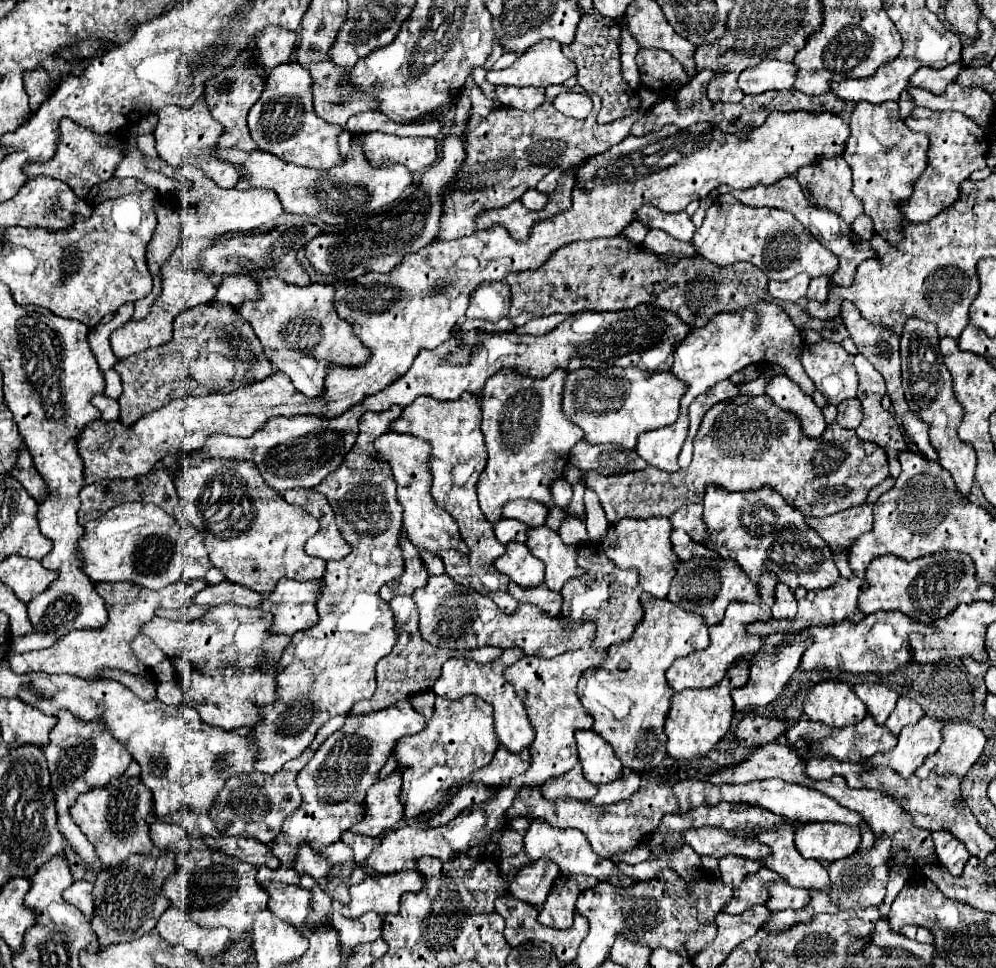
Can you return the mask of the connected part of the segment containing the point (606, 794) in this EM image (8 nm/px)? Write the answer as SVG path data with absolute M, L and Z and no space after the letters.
M625 770L625 774L617 782L599 785L598 792L591 802L599 806L621 802L631 798L631 794L639 790L639 786L641 786L641 774L637 774L635 770Z

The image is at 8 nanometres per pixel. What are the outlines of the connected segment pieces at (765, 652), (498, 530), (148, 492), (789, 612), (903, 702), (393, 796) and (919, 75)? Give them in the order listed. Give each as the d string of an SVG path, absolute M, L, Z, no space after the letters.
M797 634L765 636L765 642L763 642L761 650L751 660L751 678L749 678L749 682L745 686L733 690L733 694L731 694L733 702L735 702L735 710L745 710L745 708L753 708L753 706L767 706L769 702L773 702L781 694L781 690L789 682L791 674L797 670L797 666L801 662L801 656L807 650L809 642L813 642L813 638L793 642L795 638L797 638Z
M501 520L495 526L495 536L501 544L509 544L509 542L525 544L525 540L527 540L525 532L527 532L527 526L517 520Z
M161 468L161 470L153 470L147 476L133 478L133 480L121 480L121 478L109 480L107 478L107 480L101 480L101 482L95 482L95 484L89 484L89 486L83 486L83 490L81 490L81 508L79 508L79 522L81 522L81 526L87 520L97 518L99 512L111 510L119 502L151 502L151 504L163 508L175 520L179 520L179 516L185 516L183 510L181 510L181 506L179 506L179 494L177 494L177 488L175 488L173 478Z
M783 582L777 584L775 590L777 590L775 592L775 604L771 608L773 618L775 620L791 620L791 618L795 618L795 614L797 614L795 594L789 590L789 586L783 586Z
M899 698L895 710L891 712L891 716L885 722L885 728L889 728L893 734L899 734L903 726L915 724L923 714L925 714L923 708L915 700L911 700L911 698Z
M401 768L391 772L385 780L377 780L367 794L367 810L353 832L365 836L381 836L391 830L403 818L403 804L399 800L401 792Z
M951 64L945 66L943 70L933 70L933 68L919 68L913 76L911 76L911 86L917 88L925 88L933 94L943 94L947 84L955 80L955 76L961 72L961 64Z

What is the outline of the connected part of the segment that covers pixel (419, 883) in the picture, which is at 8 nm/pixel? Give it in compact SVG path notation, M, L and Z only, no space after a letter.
M401 870L397 874L381 874L377 876L367 876L367 880L363 880L361 884L353 886L349 890L351 894L351 902L349 904L341 904L341 902L333 902L333 910L347 916L347 918L357 918L363 912L377 912L377 914L396 913L400 907L400 898L403 892L421 892L425 886L425 878L417 872L417 870Z

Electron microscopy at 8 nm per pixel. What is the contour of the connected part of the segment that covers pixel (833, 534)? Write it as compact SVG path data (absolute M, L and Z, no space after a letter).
M865 502L861 506L837 512L825 518L807 518L809 528L813 528L835 552L837 546L847 550L855 538L873 528L873 504Z

